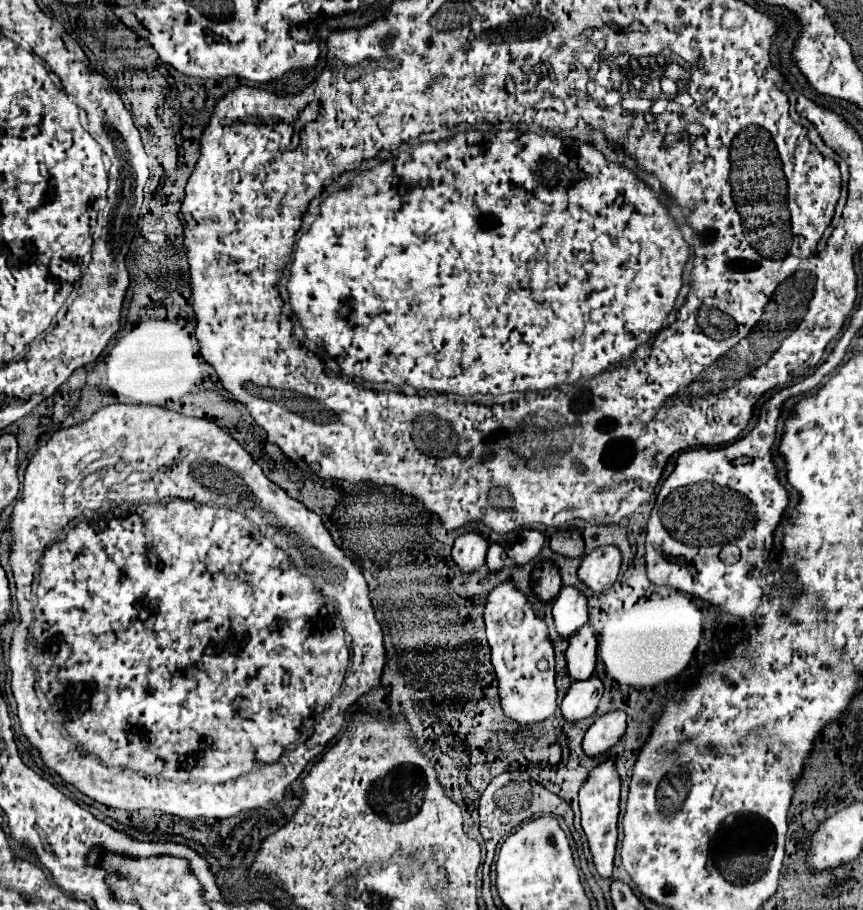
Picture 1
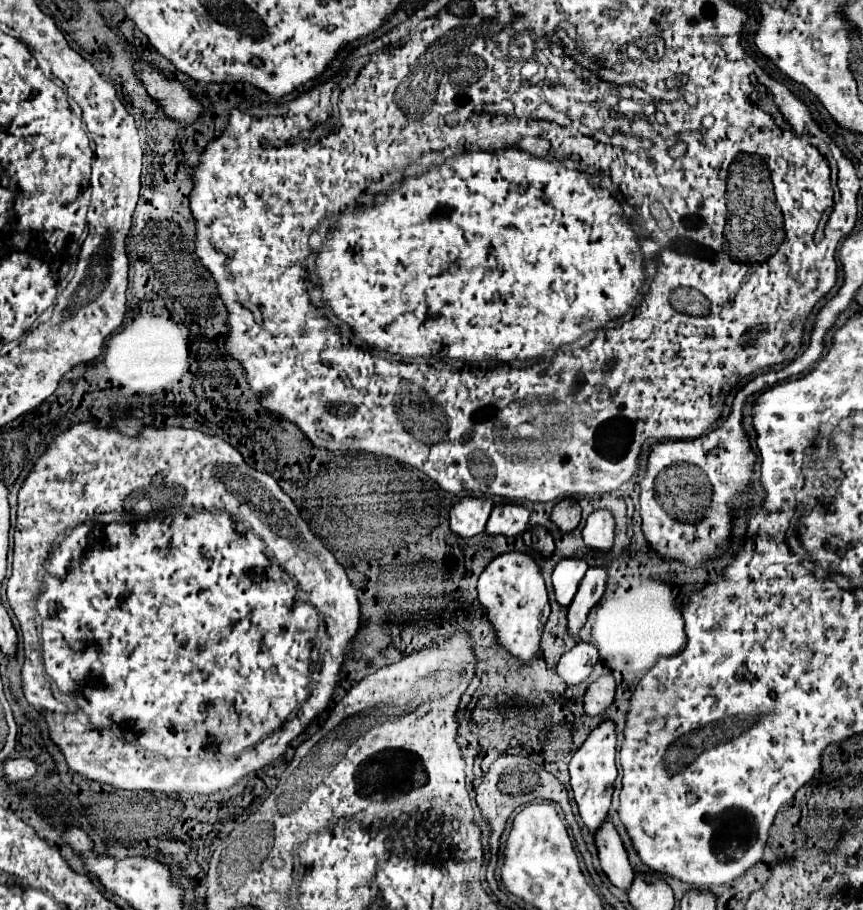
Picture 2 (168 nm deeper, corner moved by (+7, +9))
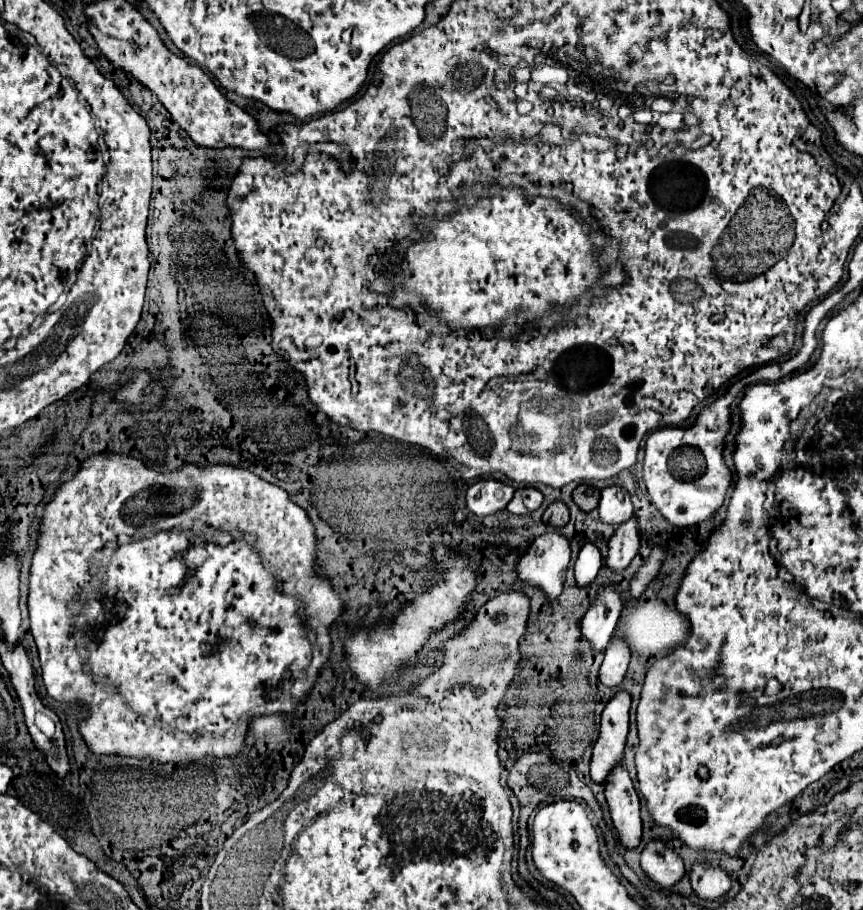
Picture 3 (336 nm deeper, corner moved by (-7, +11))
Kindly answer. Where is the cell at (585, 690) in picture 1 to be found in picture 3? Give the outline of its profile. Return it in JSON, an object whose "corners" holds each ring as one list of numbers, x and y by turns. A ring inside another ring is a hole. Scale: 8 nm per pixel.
{"corners":[[605,588,597,594,597,600,583,616,581,634,595,652,605,652,607,644,611,644,621,606,623,604,619,604,619,592,615,592,613,588]]}

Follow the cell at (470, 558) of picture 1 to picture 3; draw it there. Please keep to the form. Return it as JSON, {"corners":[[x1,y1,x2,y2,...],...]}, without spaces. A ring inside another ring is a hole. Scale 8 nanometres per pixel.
{"corners":[[493,478,479,480,467,490,467,508,477,516,489,516,499,510,505,510,505,506,513,498,513,488,497,482]]}

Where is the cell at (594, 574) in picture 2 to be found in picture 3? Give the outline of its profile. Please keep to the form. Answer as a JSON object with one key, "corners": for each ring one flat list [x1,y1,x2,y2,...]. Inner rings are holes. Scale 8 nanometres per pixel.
{"corners":[[631,518,629,524,623,524,623,528,617,528,613,538,609,540,609,552,605,558,605,568,611,572,623,572,631,560,639,552,639,532,637,532,637,520]]}

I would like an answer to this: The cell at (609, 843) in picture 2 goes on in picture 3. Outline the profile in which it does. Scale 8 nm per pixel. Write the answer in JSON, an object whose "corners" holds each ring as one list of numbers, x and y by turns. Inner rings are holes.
{"corners":[[615,768,605,788,605,798,619,842,627,850,635,850,641,842,641,816,639,796,625,768]]}

